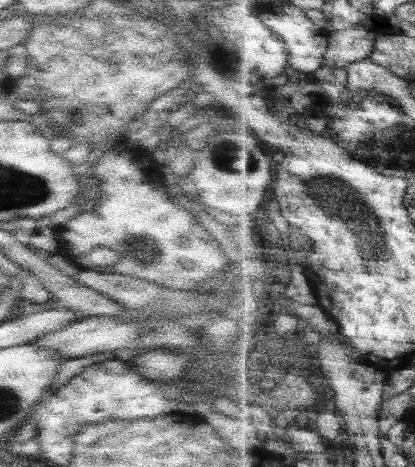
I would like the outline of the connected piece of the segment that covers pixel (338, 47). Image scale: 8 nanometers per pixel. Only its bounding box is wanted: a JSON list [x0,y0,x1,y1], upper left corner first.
[325,26,378,69]

